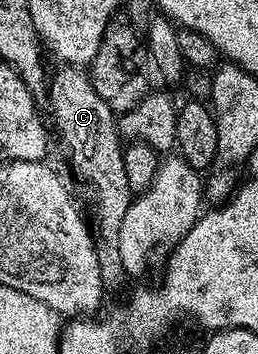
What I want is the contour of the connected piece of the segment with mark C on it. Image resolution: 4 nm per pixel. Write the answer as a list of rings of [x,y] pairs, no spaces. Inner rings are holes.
[[[58,68],[62,70],[53,71],[52,77],[48,82],[48,103],[50,102],[50,114],[54,117],[54,126],[58,129],[58,138],[62,141],[62,150],[66,153],[66,158],[70,161],[70,166],[74,169],[74,174],[82,182],[87,182],[90,185],[90,198],[94,201],[94,222],[92,218],[92,233],[94,235],[94,250],[98,254],[98,263],[100,264],[100,272],[102,273],[103,283],[107,287],[118,286],[124,279],[124,271],[122,268],[122,261],[120,260],[120,224],[124,224],[124,212],[128,212],[132,201],[132,191],[128,184],[128,172],[124,172],[124,156],[122,155],[124,146],[121,139],[118,137],[118,124],[116,121],[115,111],[110,109],[110,106],[103,98],[99,96],[94,87],[94,83],[90,81],[89,77],[81,69],[78,68]]]

